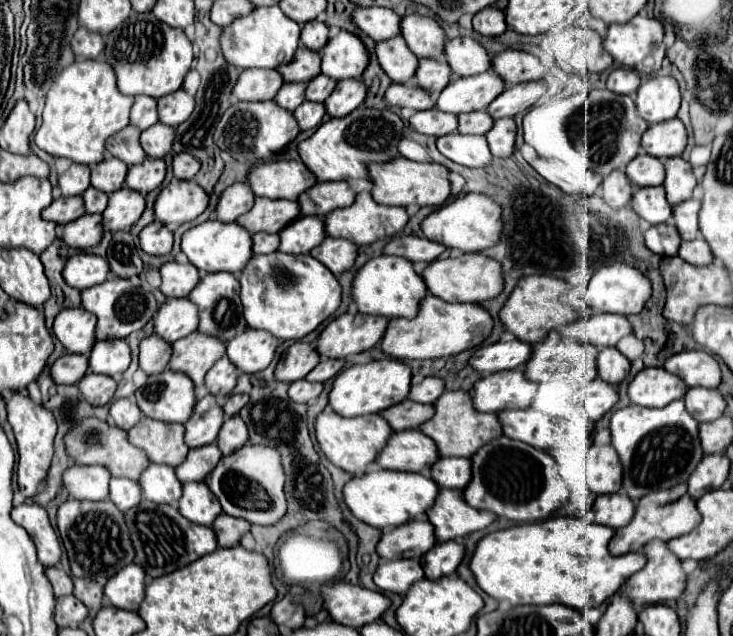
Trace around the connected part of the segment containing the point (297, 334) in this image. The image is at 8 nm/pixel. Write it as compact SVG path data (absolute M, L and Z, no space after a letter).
M272 252L268 256L254 254L242 270L240 286L240 298L248 326L266 330L278 340L304 338L306 334L314 332L326 318L330 318L342 302L342 288L338 280L312 256L302 260L284 252Z

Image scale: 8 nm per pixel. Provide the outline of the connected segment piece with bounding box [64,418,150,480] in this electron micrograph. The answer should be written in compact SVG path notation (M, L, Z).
M84 418L80 424L72 426L64 442L66 442L68 454L74 458L76 464L102 464L110 470L112 476L124 476L130 480L138 480L140 474L150 464L144 450L128 442L128 434L124 430L120 430L118 426L108 426L106 422L96 420L96 418Z

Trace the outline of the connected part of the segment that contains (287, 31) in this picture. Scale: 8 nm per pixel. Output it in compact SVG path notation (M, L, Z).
M280 6L256 8L252 14L234 20L230 26L222 30L220 44L226 60L232 66L240 68L278 68L284 62L292 60L292 54L298 48L300 26L290 20Z

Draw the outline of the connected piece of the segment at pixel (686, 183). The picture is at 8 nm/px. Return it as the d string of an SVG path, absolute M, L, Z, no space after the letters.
M666 158L664 162L666 166L666 180L664 180L664 188L666 188L666 196L668 202L672 206L690 200L692 198L692 190L696 188L696 176L692 172L692 166L680 158Z

